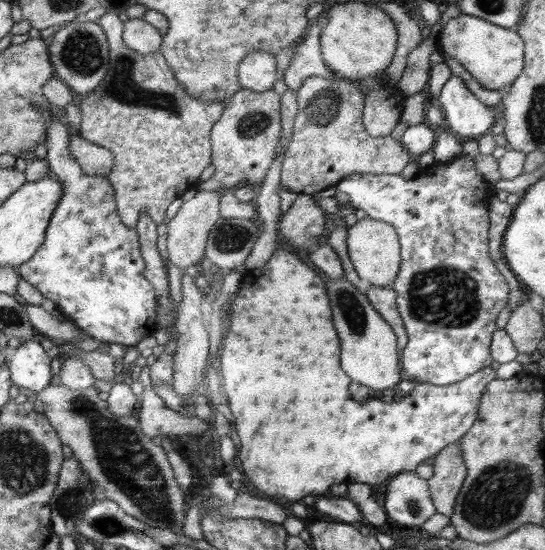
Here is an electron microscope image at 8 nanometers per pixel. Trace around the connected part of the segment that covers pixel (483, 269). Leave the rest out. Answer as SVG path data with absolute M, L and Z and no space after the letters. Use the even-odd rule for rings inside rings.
M464 154L456 156L452 162L442 163L434 162L428 165L428 170L424 174L417 174L413 179L404 179L400 174L354 174L346 177L343 181L336 185L337 192L342 192L348 195L351 207L363 210L366 217L373 220L380 220L381 222L390 224L398 236L401 244L401 264L400 271L397 274L394 282L390 288L394 289L396 293L397 309L402 318L408 342L404 345L402 353L400 353L401 368L408 374L410 380L415 380L420 384L436 384L436 386L448 386L468 378L471 374L478 372L481 368L490 367L494 362L492 355L490 355L490 346L493 340L496 328L496 320L498 314L506 308L508 304L508 296L510 296L510 287L504 278L504 275L498 271L493 261L490 259L488 251L489 238L489 203L494 193L490 187L492 184L488 183L482 174L476 172L474 168L474 160L470 156Z

